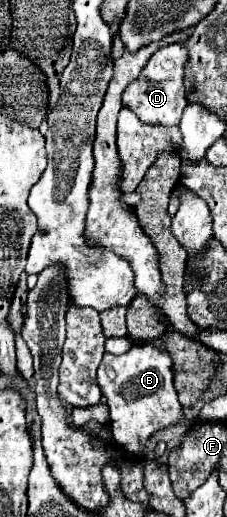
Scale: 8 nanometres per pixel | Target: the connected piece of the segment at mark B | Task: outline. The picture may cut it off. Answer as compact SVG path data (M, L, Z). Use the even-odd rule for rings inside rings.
M151 343L145 345L133 345L125 355L109 355L105 353L101 359L101 365L97 369L97 383L101 387L101 393L109 405L111 411L111 433L119 447L125 447L125 451L141 455L141 447L147 441L149 435L155 431L182 424L184 420L183 407L177 399L177 391L173 387L173 375L171 375L171 359L169 355L157 351Z

